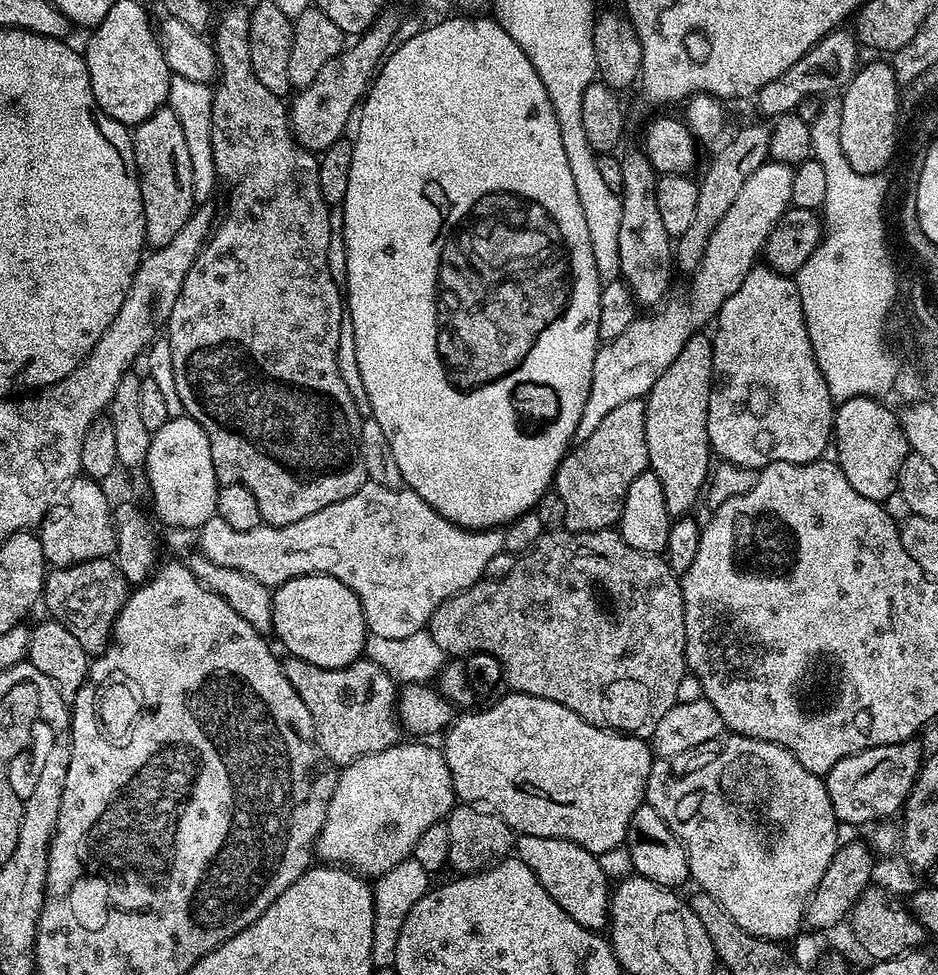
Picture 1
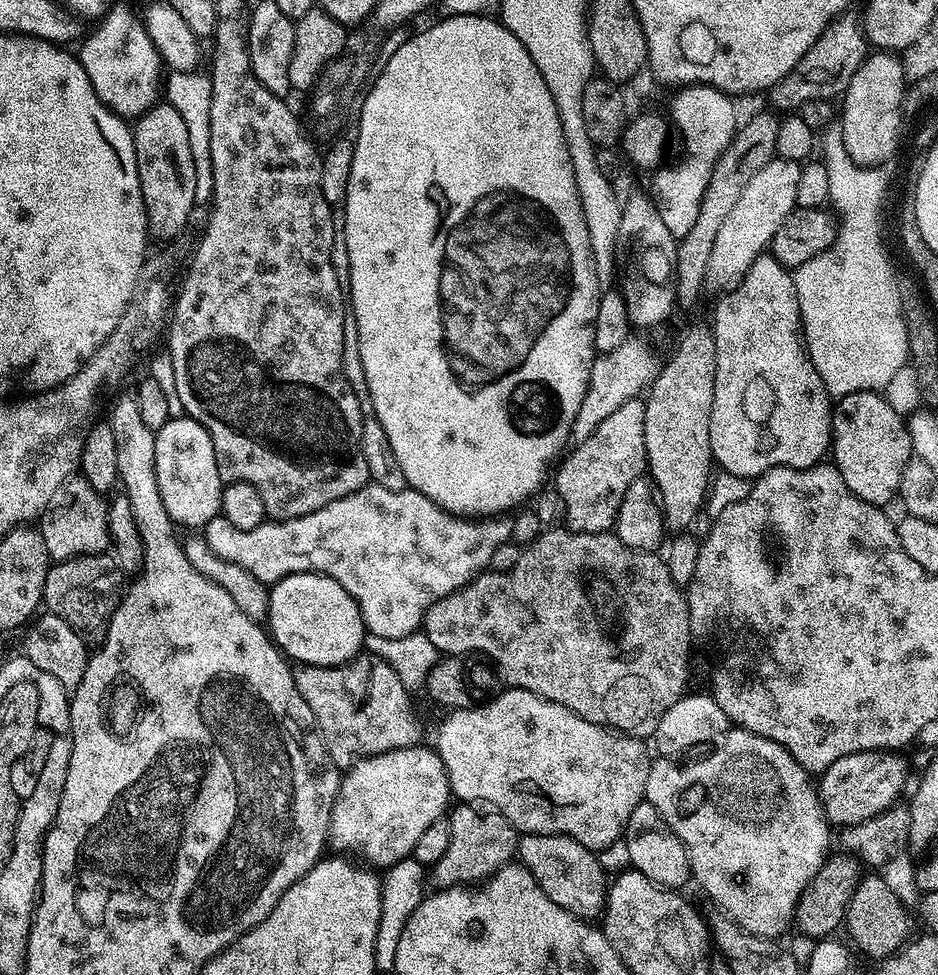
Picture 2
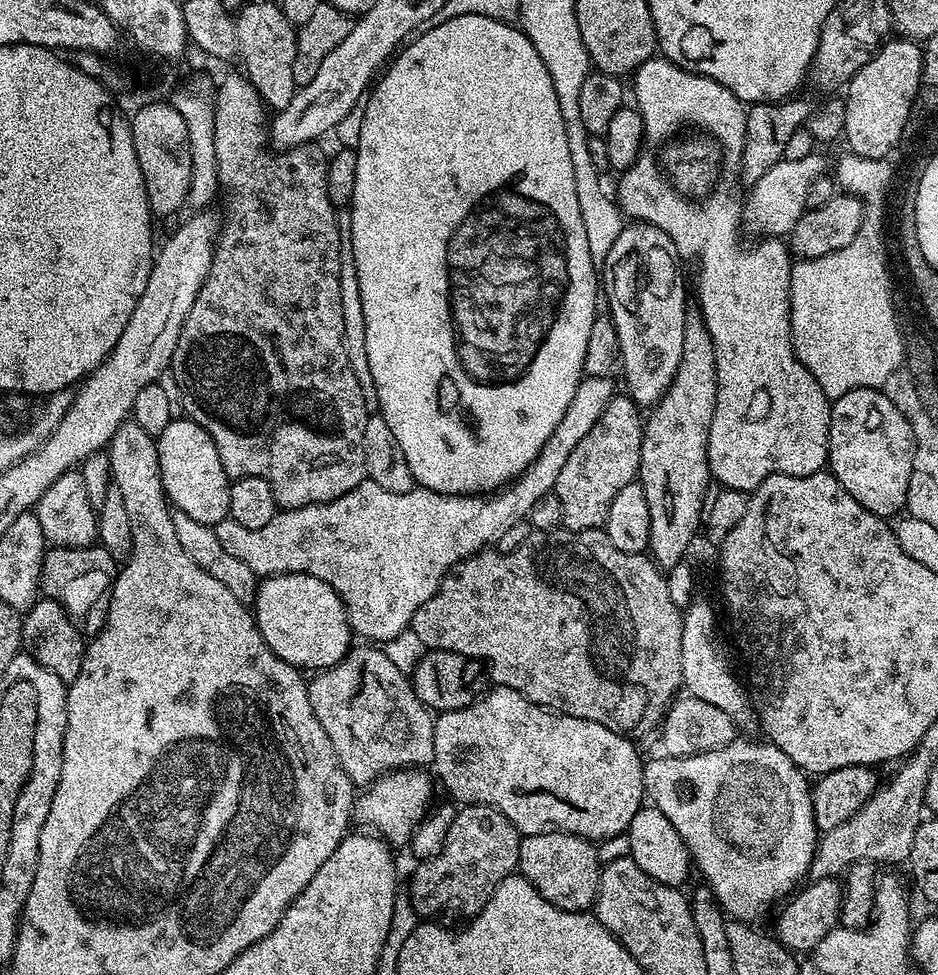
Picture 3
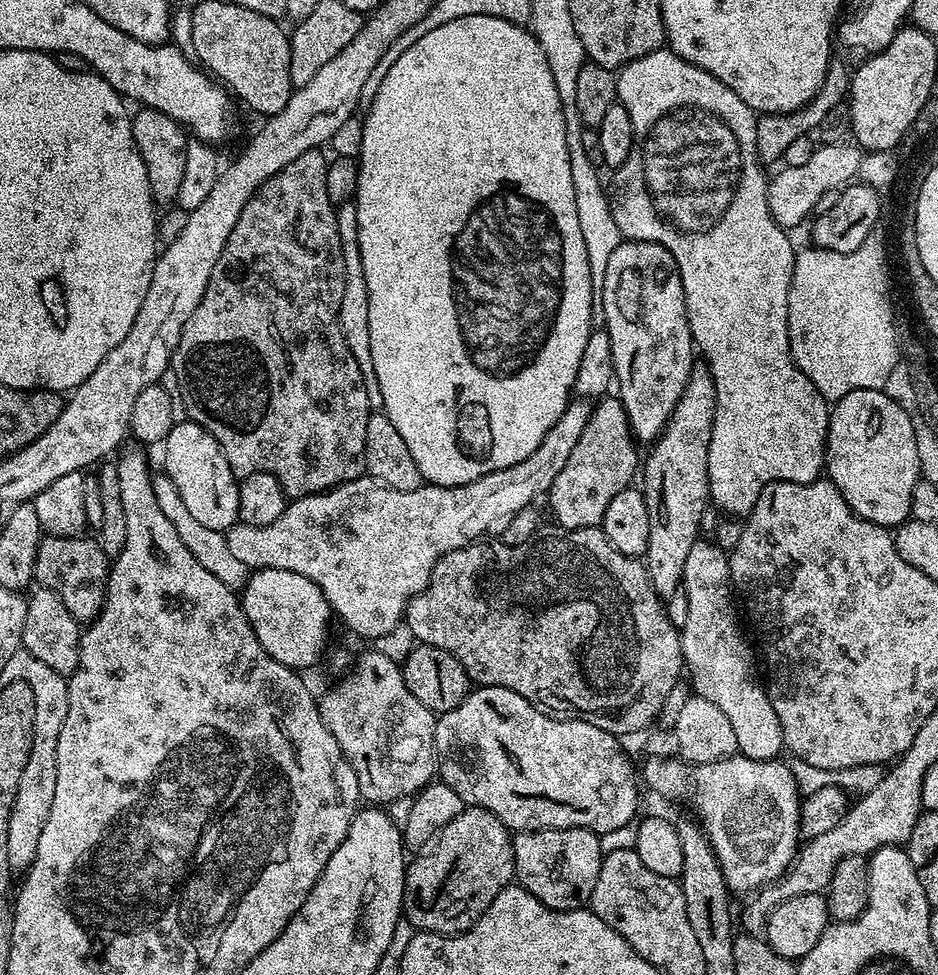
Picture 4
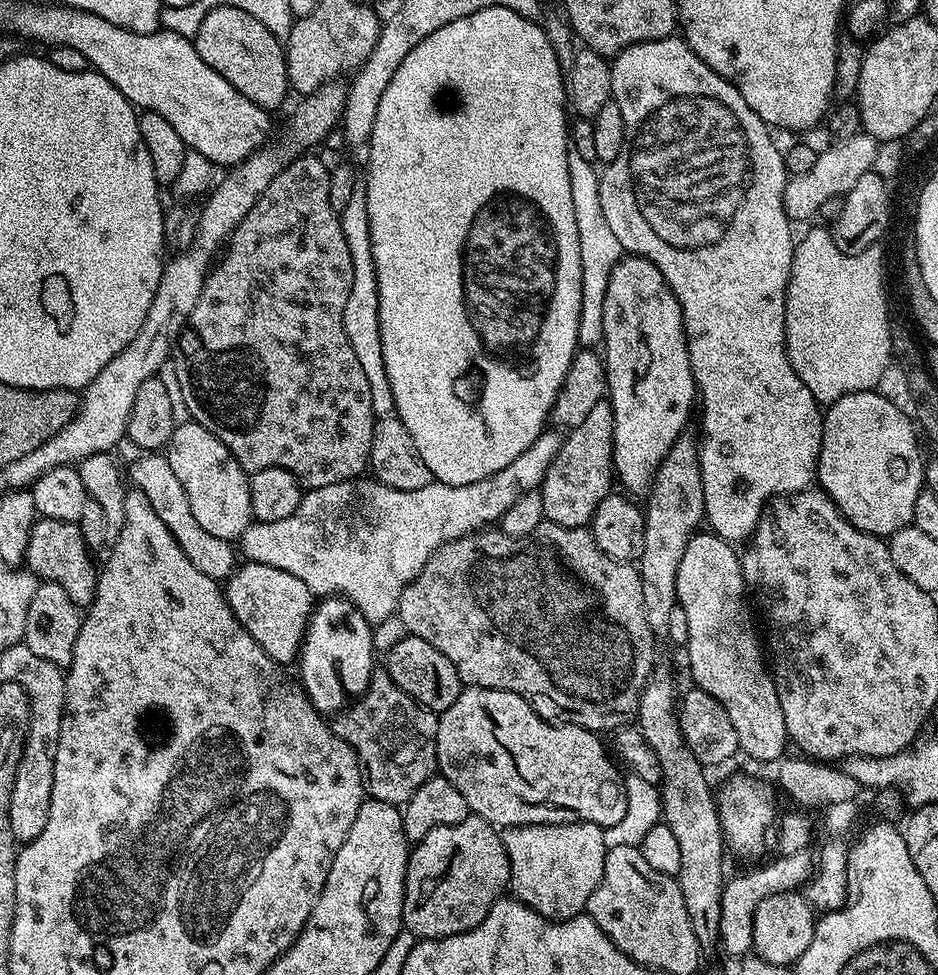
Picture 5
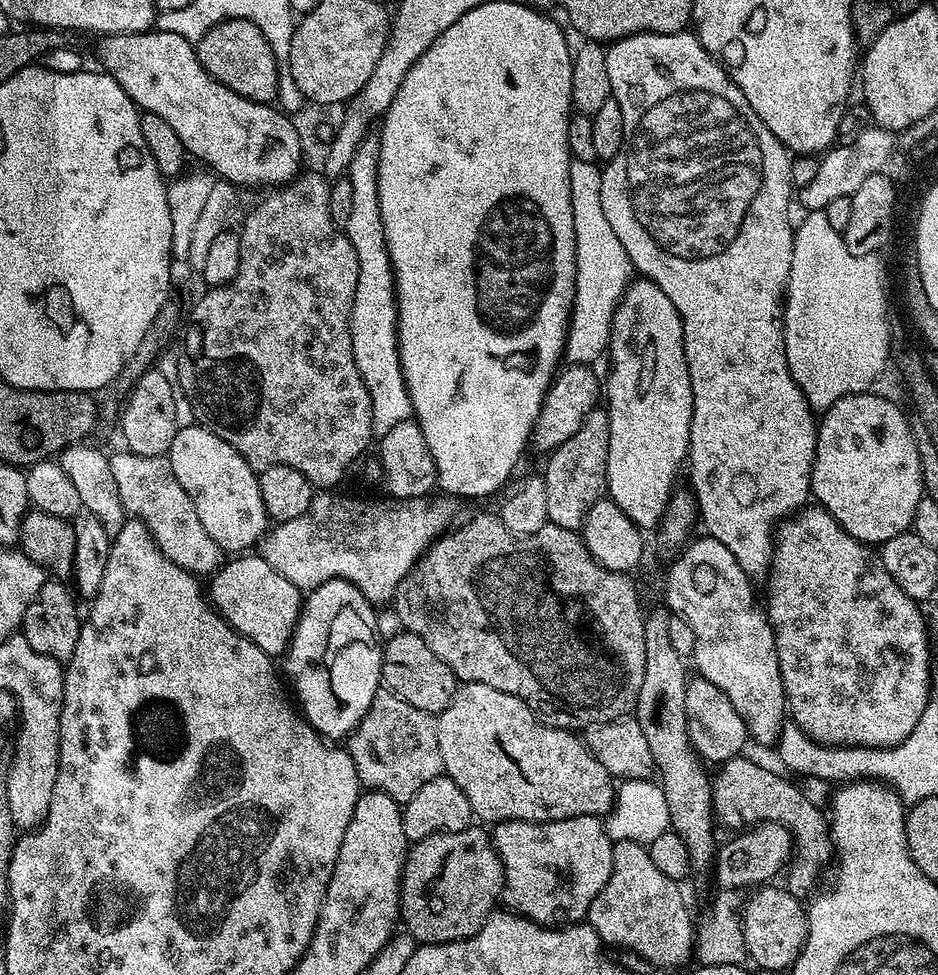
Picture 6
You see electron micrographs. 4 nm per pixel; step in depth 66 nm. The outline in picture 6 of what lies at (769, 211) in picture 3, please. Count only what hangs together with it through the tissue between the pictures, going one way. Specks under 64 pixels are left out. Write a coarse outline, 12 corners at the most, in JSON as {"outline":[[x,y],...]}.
{"outline":[[869,126],[823,153],[798,200],[822,210],[889,167],[891,131]]}

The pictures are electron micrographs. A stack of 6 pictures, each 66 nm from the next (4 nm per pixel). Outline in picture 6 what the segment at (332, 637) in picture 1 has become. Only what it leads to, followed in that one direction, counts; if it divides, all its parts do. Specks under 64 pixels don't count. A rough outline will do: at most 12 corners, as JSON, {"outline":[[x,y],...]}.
{"outline":[[258,554],[216,569],[210,603],[276,658],[301,589]]}

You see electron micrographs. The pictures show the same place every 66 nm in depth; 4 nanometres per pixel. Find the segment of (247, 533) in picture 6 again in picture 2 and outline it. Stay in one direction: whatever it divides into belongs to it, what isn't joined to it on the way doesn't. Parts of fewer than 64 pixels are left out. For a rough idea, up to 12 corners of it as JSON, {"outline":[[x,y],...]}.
{"outline":[[196,420],[156,431],[166,514],[188,530],[220,515],[224,479]]}

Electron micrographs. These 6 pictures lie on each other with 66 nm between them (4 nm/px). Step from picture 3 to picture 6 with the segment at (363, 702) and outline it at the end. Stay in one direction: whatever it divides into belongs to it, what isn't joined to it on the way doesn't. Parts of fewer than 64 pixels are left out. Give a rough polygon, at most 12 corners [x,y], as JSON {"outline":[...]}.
{"outline":[[377,692],[347,737],[401,806],[444,771],[436,716]]}

